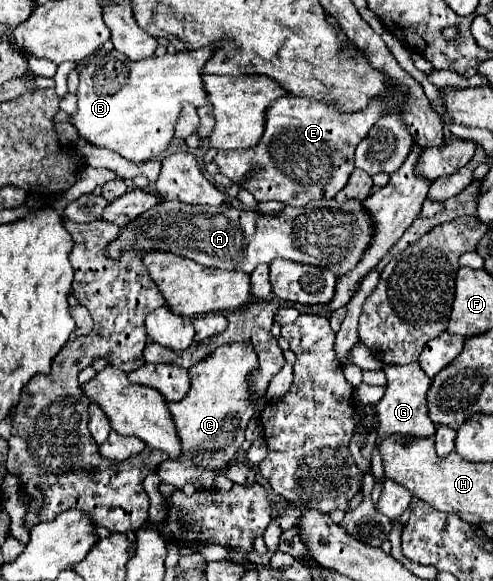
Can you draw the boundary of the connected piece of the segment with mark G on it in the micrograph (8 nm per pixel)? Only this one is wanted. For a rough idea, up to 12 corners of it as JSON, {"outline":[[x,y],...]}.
{"outline":[[420,363],[384,365],[378,435],[430,437]]}

